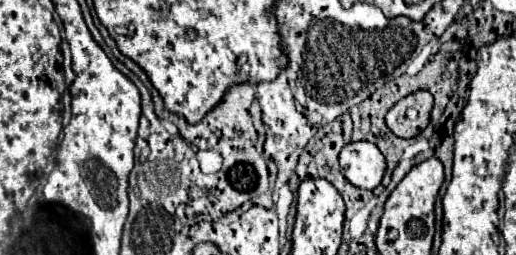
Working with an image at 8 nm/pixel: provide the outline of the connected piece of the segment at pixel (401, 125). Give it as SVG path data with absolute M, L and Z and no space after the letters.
M416 91L412 95L406 95L386 113L386 125L396 137L416 137L428 127L432 105L434 97L428 91Z

